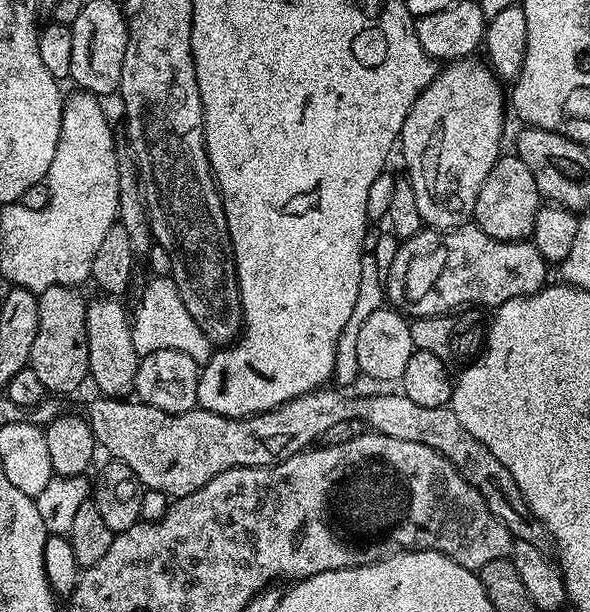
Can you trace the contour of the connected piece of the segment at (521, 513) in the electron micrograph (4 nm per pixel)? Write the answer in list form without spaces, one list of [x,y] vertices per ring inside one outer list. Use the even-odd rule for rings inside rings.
[[[323,386],[308,394],[291,396],[288,402],[275,406],[267,412],[246,414],[241,418],[227,416],[220,412],[209,412],[201,406],[195,406],[187,412],[165,412],[156,410],[156,406],[143,404],[137,398],[97,398],[84,412],[90,422],[90,429],[95,441],[115,461],[124,463],[135,472],[135,477],[143,489],[157,492],[163,497],[177,498],[190,496],[200,486],[204,486],[216,474],[224,474],[224,470],[233,468],[263,468],[269,464],[279,464],[292,458],[297,452],[304,452],[315,442],[321,441],[326,435],[328,426],[345,420],[358,420],[371,432],[379,432],[388,438],[404,438],[404,442],[420,442],[420,446],[428,446],[436,450],[474,489],[481,494],[486,508],[499,522],[509,530],[514,540],[532,542],[532,546],[543,550],[551,547],[552,541],[544,522],[532,514],[528,502],[524,502],[524,494],[520,494],[520,486],[516,486],[516,478],[508,474],[508,466],[480,442],[480,438],[472,438],[468,429],[456,418],[456,414],[448,406],[420,406],[420,402],[412,402],[401,391],[382,392],[379,396],[354,396],[349,400],[341,391],[329,392]]]

